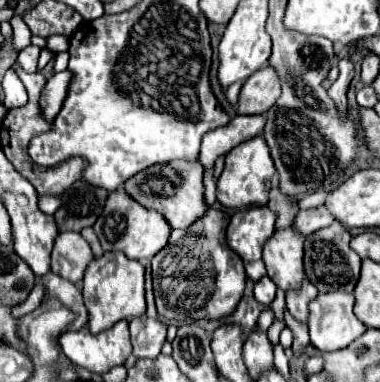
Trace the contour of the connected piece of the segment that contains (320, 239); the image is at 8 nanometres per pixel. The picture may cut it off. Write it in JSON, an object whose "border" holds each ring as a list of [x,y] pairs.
{"border":[[[333,223],[325,229],[317,229],[311,235],[305,237],[305,255],[303,255],[303,269],[307,279],[319,289],[319,293],[329,293],[329,291],[347,291],[351,293],[357,279],[359,279],[359,269],[361,269],[361,257],[349,247],[351,235],[349,231]]]}

